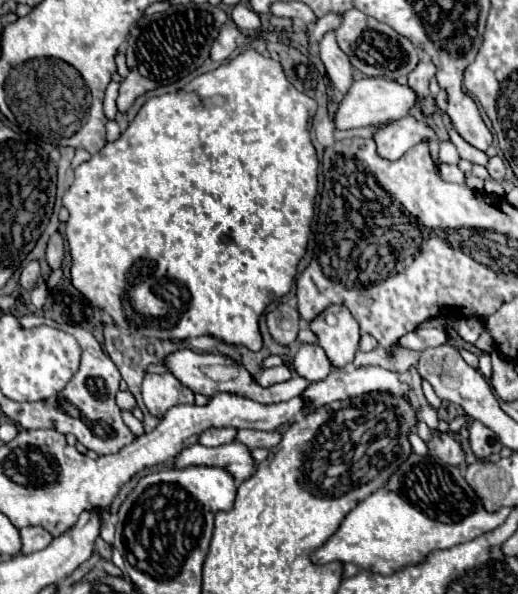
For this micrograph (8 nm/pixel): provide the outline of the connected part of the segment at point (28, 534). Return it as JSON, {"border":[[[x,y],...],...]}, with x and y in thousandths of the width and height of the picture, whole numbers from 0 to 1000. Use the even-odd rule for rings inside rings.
{"border":[[[79,886],[37,889],[37,899],[41,899],[41,916],[44,916],[41,919],[41,933],[60,933],[60,929],[83,926],[102,909],[102,902],[87,889],[79,889]]]}

